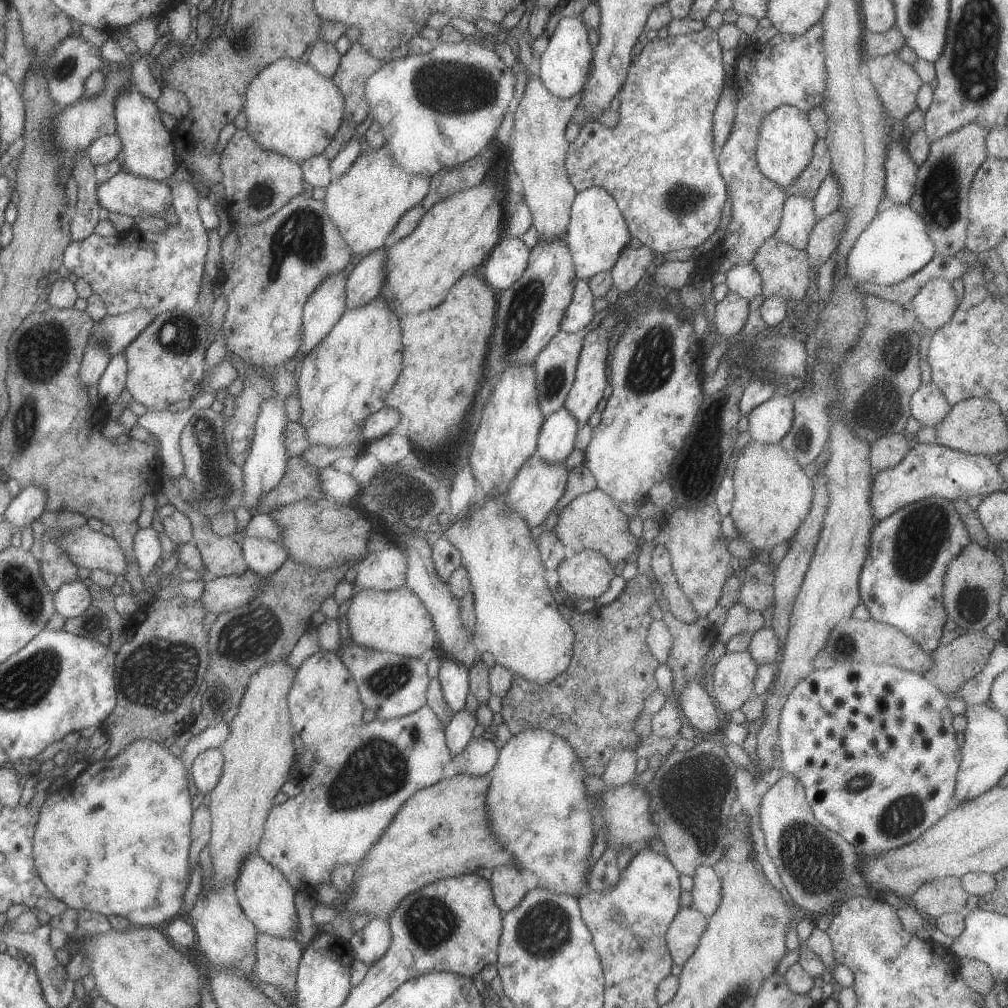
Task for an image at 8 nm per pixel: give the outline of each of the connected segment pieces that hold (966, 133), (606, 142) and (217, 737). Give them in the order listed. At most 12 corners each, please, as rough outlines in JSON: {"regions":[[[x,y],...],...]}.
{"regions":[[[978,122],[932,142],[909,204],[936,252],[966,247],[969,194],[989,157]],[[717,31],[634,58],[620,122],[566,152],[653,252],[697,247],[728,199]],[[228,723],[210,725],[193,736],[180,760],[188,772],[191,799],[200,793],[192,776],[200,752],[220,749],[228,738]]]}

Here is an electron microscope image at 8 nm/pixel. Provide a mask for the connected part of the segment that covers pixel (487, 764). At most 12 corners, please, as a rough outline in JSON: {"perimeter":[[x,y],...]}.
{"perimeter":[[472,738],[452,758],[458,774],[487,776],[496,766],[499,743]]}

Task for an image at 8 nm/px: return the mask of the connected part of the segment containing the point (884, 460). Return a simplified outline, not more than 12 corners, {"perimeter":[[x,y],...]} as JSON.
{"perimeter":[[894,433],[870,443],[875,472],[894,468],[912,441]]}

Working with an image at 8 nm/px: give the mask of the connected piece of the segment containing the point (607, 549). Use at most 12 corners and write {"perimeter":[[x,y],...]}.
{"perimeter":[[596,487],[558,512],[554,531],[575,554],[616,566],[641,540]]}

